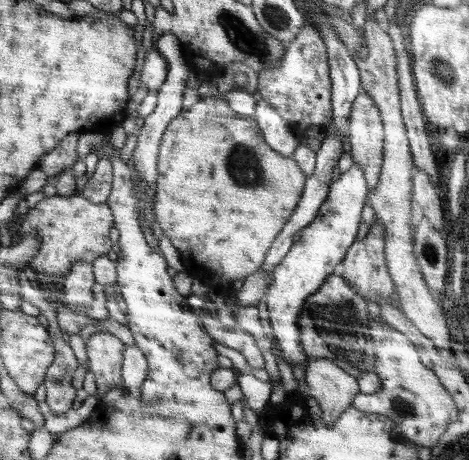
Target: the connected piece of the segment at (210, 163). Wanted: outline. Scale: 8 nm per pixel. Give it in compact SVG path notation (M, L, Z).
M217 96L200 98L198 102L195 102L189 109L183 109L179 113L179 116L176 116L169 123L160 142L157 168L154 213L156 214L156 221L159 223L159 228L163 230L165 236L169 238L171 244L180 252L180 256L183 259L192 260L197 264L201 274L204 274L207 279L223 279L225 284L233 283L235 280L242 280L243 282L250 274L260 270L260 266L264 261L267 250L269 250L269 246L271 246L271 242L275 240L275 237L281 232L283 225L293 214L301 198L307 177L306 174L303 174L295 160L293 160L292 156L290 158L283 156L267 146L253 115L249 117L237 115L231 110L229 103L225 99Z

